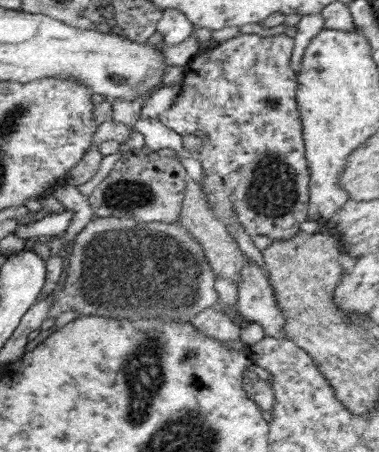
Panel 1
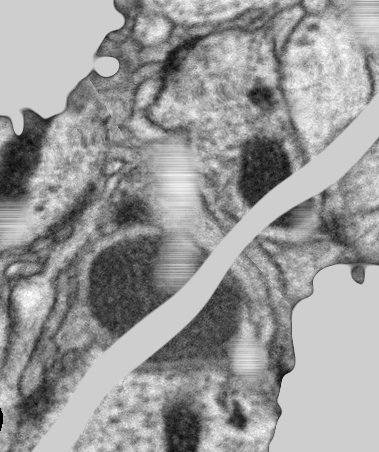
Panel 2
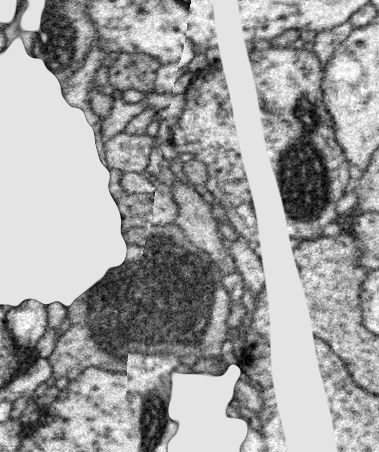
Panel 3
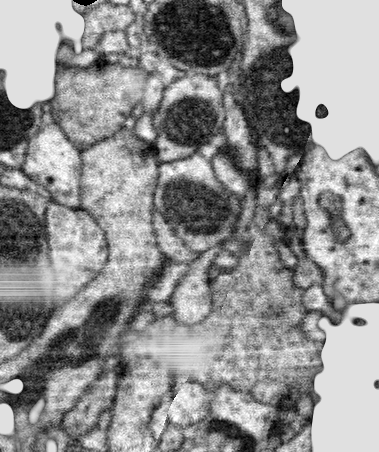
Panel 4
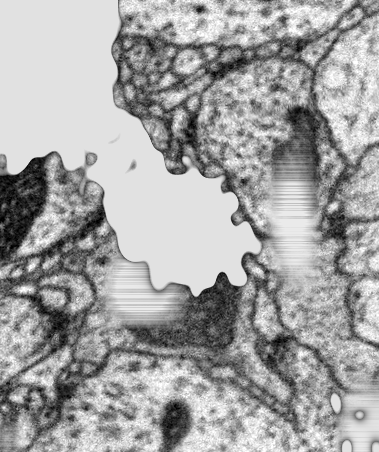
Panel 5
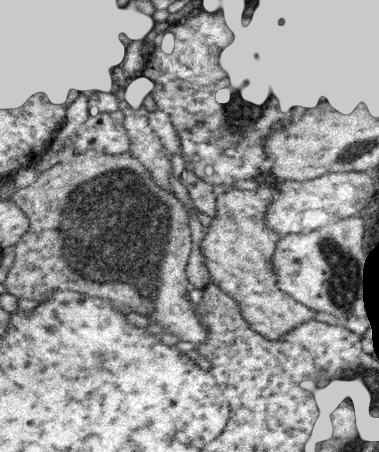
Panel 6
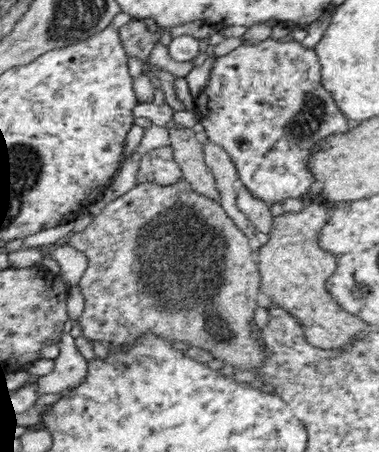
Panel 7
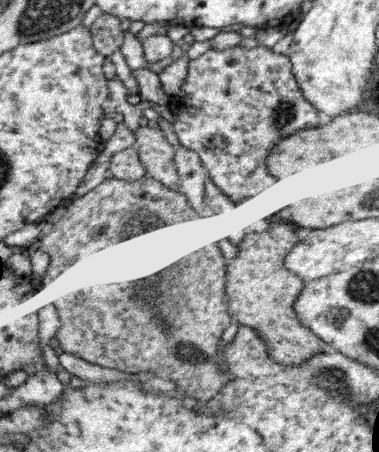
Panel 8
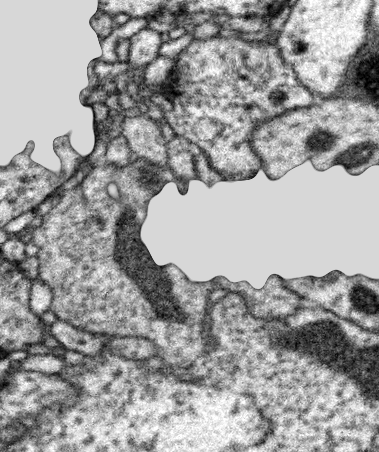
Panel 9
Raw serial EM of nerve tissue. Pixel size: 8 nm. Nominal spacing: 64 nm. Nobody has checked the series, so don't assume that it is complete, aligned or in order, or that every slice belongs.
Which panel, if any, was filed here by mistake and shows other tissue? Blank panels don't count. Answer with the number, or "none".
4

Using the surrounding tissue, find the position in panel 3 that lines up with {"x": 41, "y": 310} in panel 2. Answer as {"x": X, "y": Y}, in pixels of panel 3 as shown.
{"x": 35, "y": 333}

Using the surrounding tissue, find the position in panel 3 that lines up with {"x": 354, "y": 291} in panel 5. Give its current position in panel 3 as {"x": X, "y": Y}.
{"x": 361, "y": 286}

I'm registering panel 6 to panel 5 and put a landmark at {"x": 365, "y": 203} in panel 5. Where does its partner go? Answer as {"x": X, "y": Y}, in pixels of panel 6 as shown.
{"x": 307, "y": 161}

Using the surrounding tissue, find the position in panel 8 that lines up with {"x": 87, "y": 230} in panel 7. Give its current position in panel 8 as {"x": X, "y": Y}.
{"x": 56, "y": 230}

